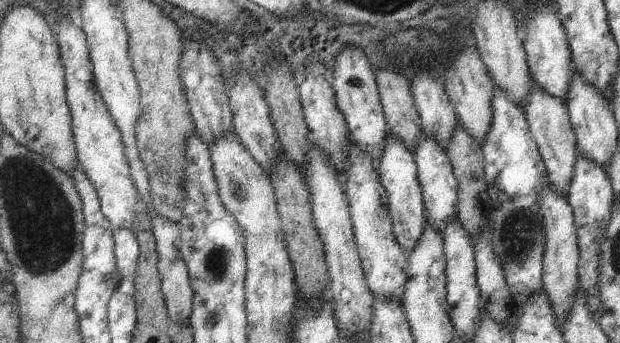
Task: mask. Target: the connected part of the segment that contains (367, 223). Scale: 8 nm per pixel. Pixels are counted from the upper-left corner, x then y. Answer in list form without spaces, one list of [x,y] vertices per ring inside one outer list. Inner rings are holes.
[[[353,140],[350,141],[350,166],[344,175],[342,180],[369,289],[377,298],[404,303],[410,265],[394,235],[392,213],[388,208],[390,199],[372,159]]]

